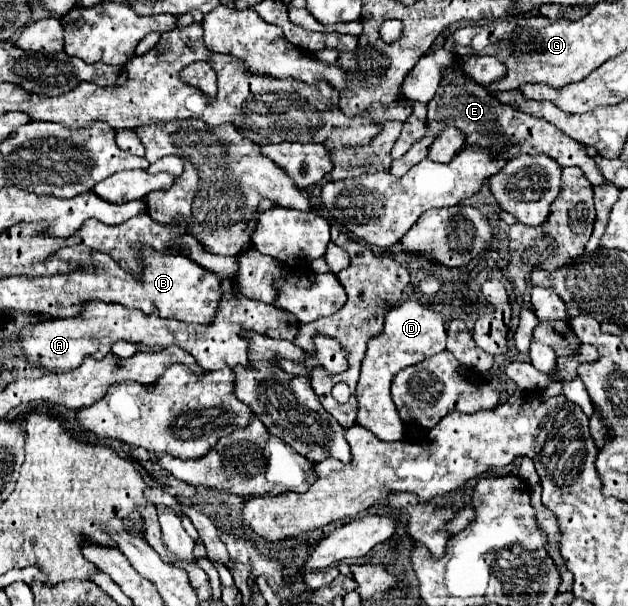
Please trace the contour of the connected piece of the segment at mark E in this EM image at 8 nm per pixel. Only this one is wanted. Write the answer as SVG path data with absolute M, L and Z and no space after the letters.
M454 65L454 71L450 67L450 71L446 71L442 75L440 87L436 89L434 99L428 103L428 129L430 129L430 135L426 135L418 143L414 143L414 147L404 157L394 159L392 167L390 167L390 173L392 175L406 175L410 171L410 167L414 167L420 159L426 159L428 149L430 149L432 141L436 139L436 135L444 127L450 127L450 125L458 127L458 129L462 129L466 133L466 145L480 145L480 147L488 149L494 155L498 155L498 151L500 151L500 155L506 155L510 159L518 157L520 153L526 153L526 155L544 153L544 155L552 157L554 161L558 161L562 167L570 167L570 165L580 167L584 171L584 175L588 177L588 181L592 185L596 185L596 187L606 183L606 179L598 171L594 159L590 159L590 155L586 153L586 149L580 143L576 143L574 139L564 135L560 129L550 125L548 121L542 121L542 119L532 117L532 115L528 115L524 111L512 109L510 105L500 103L486 89L478 87L478 83L470 81L462 73L462 65Z

